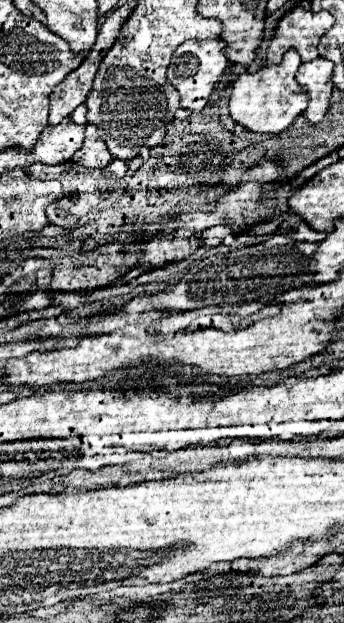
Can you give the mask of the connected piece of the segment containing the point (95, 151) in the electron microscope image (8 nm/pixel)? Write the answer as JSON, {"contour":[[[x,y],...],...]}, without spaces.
{"contour":[[[86,124],[86,138],[80,150],[72,156],[74,162],[82,162],[86,168],[104,168],[112,160],[104,140],[98,136],[98,128],[94,124]]]}

